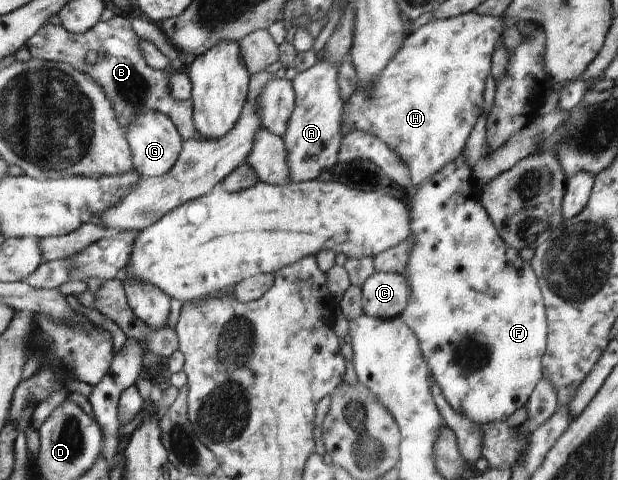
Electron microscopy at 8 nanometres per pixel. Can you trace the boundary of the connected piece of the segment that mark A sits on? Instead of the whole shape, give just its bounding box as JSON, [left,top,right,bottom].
[282,58,345,182]

